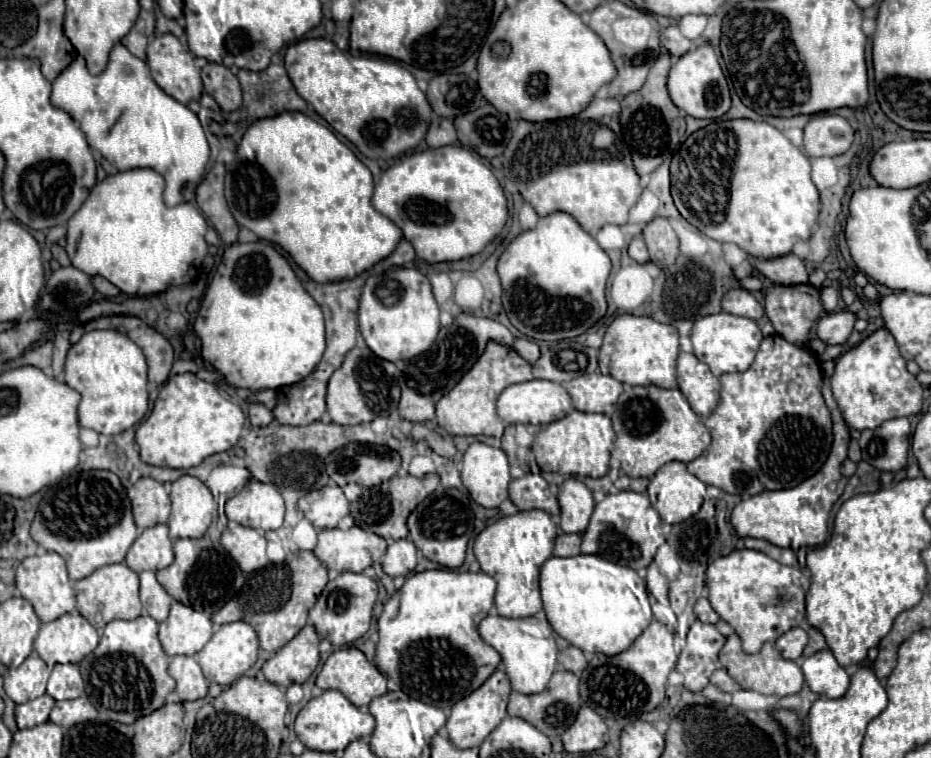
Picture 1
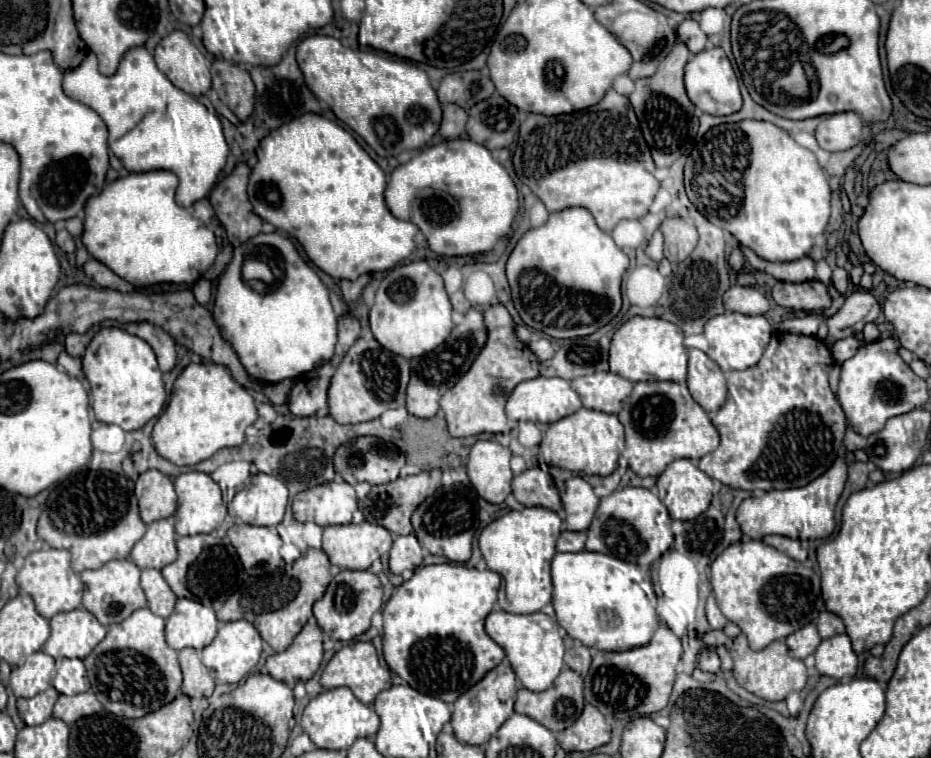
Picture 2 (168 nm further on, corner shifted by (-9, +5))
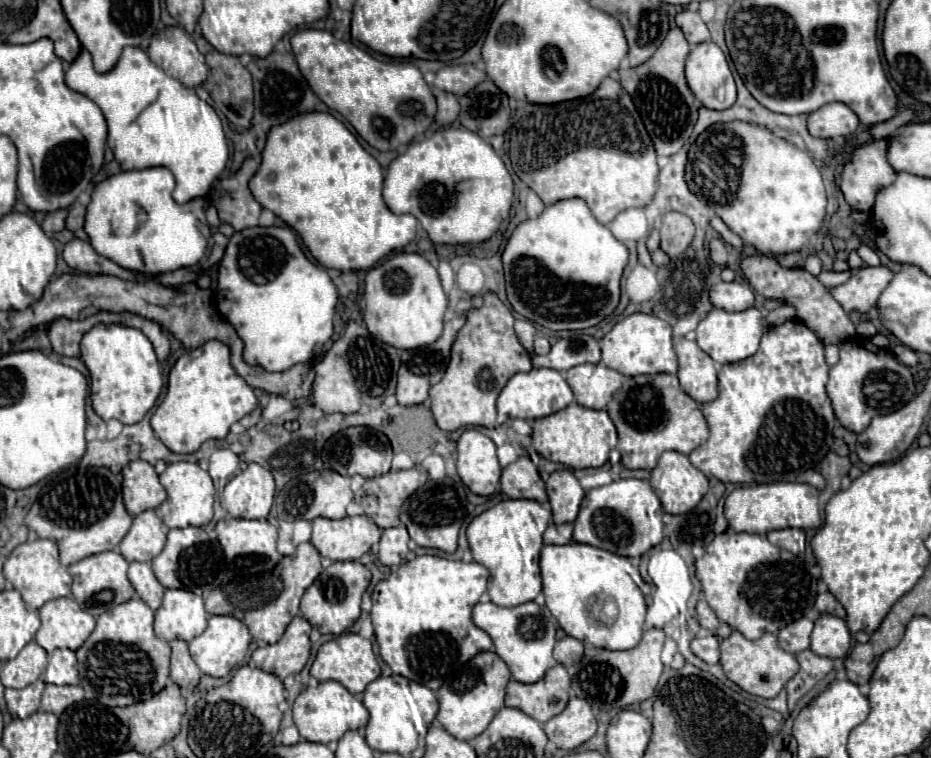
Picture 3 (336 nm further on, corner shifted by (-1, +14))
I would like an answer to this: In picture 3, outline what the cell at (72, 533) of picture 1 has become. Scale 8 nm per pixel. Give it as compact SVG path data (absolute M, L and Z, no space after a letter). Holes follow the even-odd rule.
M72 465L50 475L26 515L26 527L42 539L54 539L60 549L60 563L72 565L88 555L112 551L132 525L132 515L122 503L122 479L104 467Z

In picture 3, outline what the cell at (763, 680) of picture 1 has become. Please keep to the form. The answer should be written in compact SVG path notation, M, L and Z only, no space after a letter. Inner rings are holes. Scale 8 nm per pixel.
M732 631L732 635L720 643L720 665L726 677L732 683L736 683L740 689L744 689L750 695L766 697L766 699L776 697L780 689L786 685L786 681L798 673L796 657L780 649L778 639L772 633L764 633L764 637L756 641L748 641L742 633Z

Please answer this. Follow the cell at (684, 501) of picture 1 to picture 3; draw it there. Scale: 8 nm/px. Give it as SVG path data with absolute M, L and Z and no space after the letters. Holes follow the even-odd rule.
M666 451L652 469L650 485L670 515L684 515L694 509L708 491L708 479L686 455Z

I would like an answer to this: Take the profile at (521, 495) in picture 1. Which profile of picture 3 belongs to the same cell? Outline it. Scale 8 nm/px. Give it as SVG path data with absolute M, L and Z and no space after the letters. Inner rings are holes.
M520 457L502 469L502 493L510 499L534 499L538 503L548 501L544 481L540 479L530 457Z

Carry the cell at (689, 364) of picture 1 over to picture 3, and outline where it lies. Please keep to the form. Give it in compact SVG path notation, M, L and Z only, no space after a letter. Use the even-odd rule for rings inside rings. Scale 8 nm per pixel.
M680 339L674 345L678 355L678 379L682 389L696 401L708 403L718 397L718 379L714 361L696 345L696 341Z

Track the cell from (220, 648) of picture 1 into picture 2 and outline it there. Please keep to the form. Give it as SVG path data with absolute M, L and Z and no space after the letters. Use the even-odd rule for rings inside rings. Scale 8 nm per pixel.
M234 620L220 624L214 642L202 650L200 658L204 666L210 670L214 680L226 684L238 684L258 664L260 654L262 654L262 638L254 628L254 624L250 624L248 620Z

